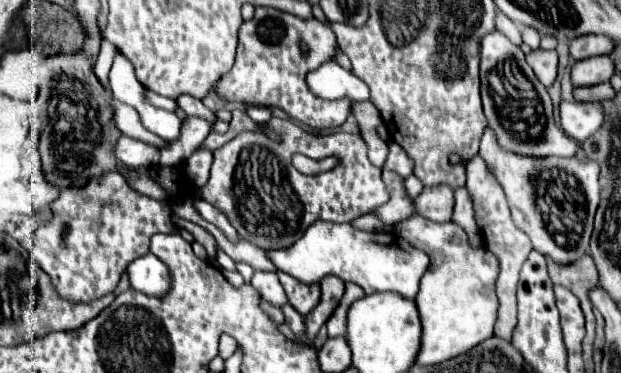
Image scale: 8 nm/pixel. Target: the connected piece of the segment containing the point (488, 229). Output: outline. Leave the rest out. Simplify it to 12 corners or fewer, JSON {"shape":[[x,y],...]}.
{"shape":[[480,155],[466,163],[476,223],[500,261],[494,335],[510,341],[530,239]]}

